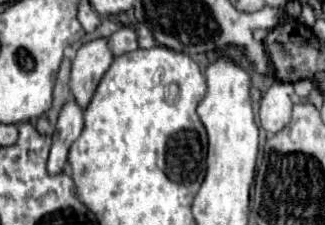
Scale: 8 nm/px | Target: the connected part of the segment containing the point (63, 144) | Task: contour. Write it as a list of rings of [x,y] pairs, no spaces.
[[[70,99],[58,117],[56,129],[52,133],[52,149],[48,157],[48,173],[58,175],[66,169],[66,159],[68,159],[68,149],[70,145],[80,137],[84,119],[82,119],[82,109],[76,105],[74,99]]]

